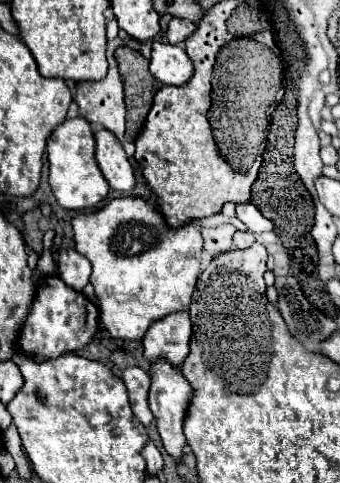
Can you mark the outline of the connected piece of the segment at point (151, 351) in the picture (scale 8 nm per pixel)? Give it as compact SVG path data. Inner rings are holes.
M174 312L164 316L158 324L152 324L150 332L144 336L144 358L150 364L166 360L180 366L190 354L190 334L192 324L186 312Z

